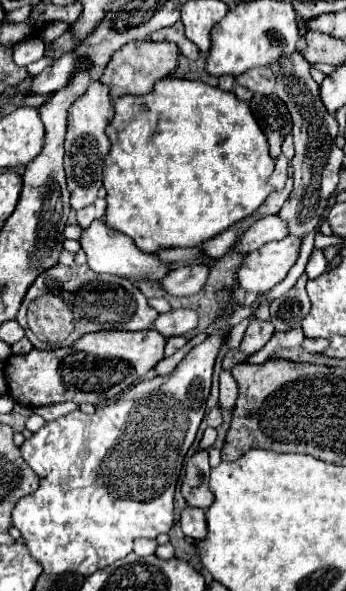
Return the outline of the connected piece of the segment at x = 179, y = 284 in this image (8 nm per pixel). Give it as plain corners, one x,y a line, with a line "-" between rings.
184,266
180,270
168,272
158,286
164,288
172,296
192,296
200,292
208,278
208,268
206,266

